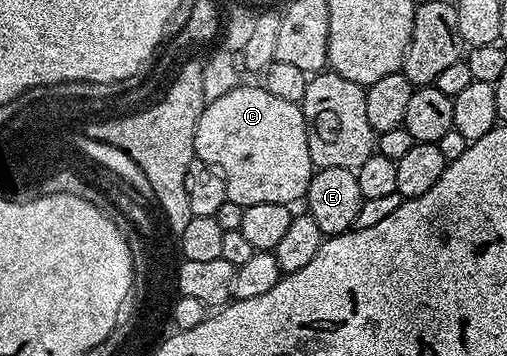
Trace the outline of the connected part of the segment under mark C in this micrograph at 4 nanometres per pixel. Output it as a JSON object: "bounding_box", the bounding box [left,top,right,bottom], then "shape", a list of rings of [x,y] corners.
{"bounding_box":[194,84,314,207],"shape":[[[256,84],[256,86],[238,85],[230,92],[226,92],[224,96],[218,96],[218,100],[208,102],[205,105],[204,111],[200,113],[200,119],[196,125],[194,148],[196,149],[195,157],[199,161],[219,170],[224,175],[228,201],[242,207],[249,206],[250,204],[282,204],[283,206],[288,206],[293,204],[292,202],[298,201],[299,198],[301,201],[307,195],[308,185],[314,173],[314,167],[310,160],[310,148],[308,147],[308,125],[304,119],[304,112],[300,109],[300,104],[290,100],[281,100],[278,96],[270,96],[270,92],[260,84]]]}

